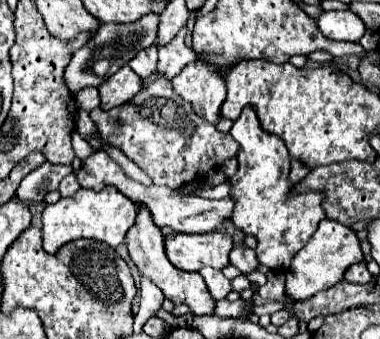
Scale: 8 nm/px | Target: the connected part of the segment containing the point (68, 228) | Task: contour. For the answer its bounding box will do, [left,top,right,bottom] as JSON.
[43,186,137,254]

